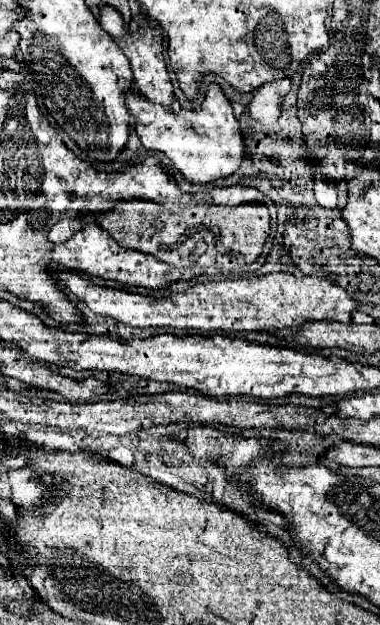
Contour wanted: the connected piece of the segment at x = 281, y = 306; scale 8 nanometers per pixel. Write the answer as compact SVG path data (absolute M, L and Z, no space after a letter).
M54 271L52 273L56 279L60 279L68 291L72 291L74 297L78 297L90 311L112 317L124 325L130 327L176 327L176 329L200 329L200 331L264 331L264 329L294 329L302 321L340 321L340 323L350 323L350 311L358 307L356 299L352 299L342 287L334 285L332 281L316 275L294 275L294 273L266 273L266 275L256 275L248 279L234 279L234 281L210 281L210 283L200 283L194 285L182 293L174 293L168 297L148 297L140 293L130 293L122 291L116 287L102 287L94 285L88 279L82 279L78 273L72 271Z

